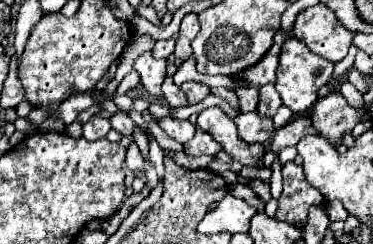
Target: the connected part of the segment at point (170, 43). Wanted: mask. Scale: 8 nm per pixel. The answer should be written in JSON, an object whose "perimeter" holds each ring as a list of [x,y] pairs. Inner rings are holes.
{"perimeter":[[[167,39],[167,41],[157,41],[155,47],[153,47],[153,55],[155,57],[161,57],[161,59],[167,59],[171,53],[173,53],[173,47],[175,47],[175,39]]]}

